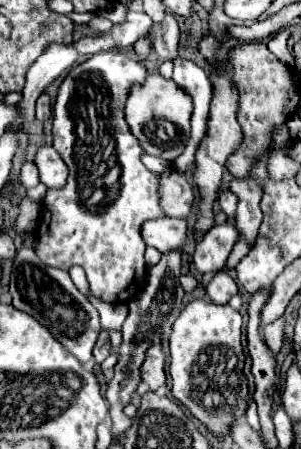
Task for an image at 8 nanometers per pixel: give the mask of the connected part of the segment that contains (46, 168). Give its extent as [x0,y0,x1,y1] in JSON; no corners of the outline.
[35,146,67,188]

